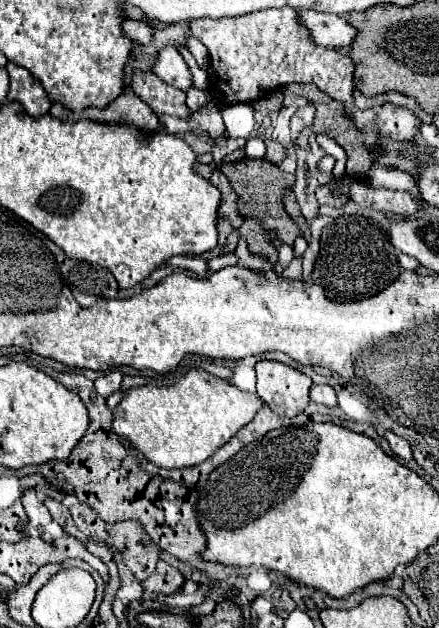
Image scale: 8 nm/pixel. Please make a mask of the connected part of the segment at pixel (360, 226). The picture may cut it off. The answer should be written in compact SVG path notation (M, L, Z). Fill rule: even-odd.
M342 216L328 224L320 238L320 256L312 272L312 282L324 286L326 296L332 300L360 300L370 298L378 290L384 290L400 274L400 264L392 242L388 240L388 230L366 216Z

